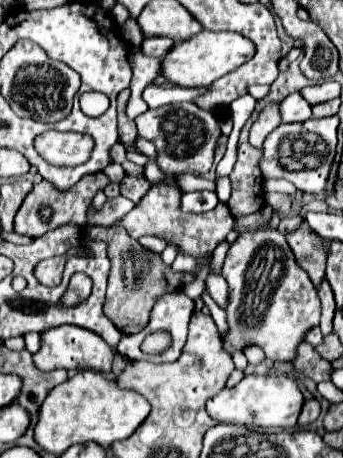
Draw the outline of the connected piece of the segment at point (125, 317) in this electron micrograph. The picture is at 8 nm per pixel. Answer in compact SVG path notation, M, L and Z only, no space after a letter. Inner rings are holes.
M113 223L111 227L89 227L85 229L89 237L107 241L109 257L111 257L111 273L109 273L109 287L107 287L107 301L105 301L105 315L113 321L113 325L123 335L139 333L149 323L149 313L155 301L165 295L179 291L183 287L183 273L173 271L169 265L161 261L161 255L145 249L137 239L131 239L121 223ZM147 301L147 309L145 309Z

